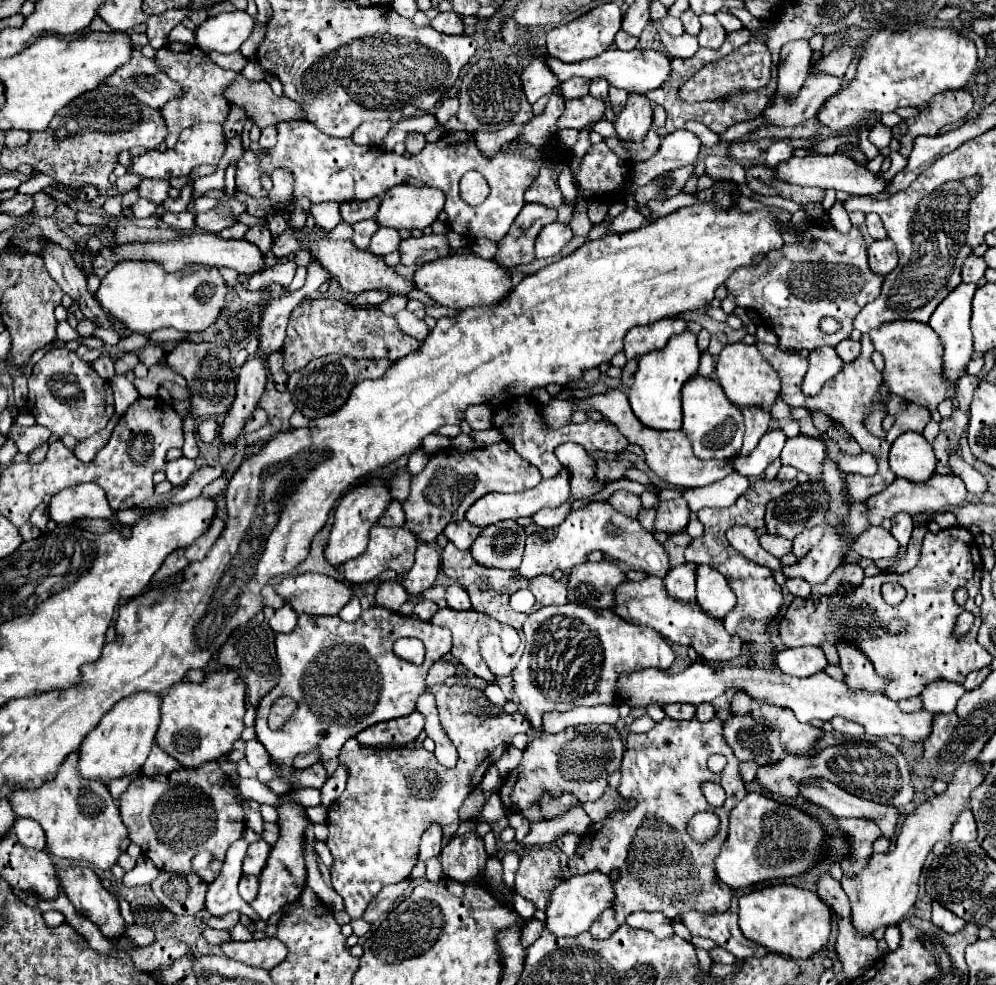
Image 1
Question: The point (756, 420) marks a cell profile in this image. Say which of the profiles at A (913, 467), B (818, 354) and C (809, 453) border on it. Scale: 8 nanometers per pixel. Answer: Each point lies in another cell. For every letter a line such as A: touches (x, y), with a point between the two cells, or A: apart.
A: apart
B: apart
C: apart

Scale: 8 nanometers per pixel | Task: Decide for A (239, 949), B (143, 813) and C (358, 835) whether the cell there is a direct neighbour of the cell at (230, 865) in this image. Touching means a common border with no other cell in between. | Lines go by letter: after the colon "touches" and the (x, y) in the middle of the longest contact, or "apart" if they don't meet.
A: apart
B: touches (224, 860)
C: apart

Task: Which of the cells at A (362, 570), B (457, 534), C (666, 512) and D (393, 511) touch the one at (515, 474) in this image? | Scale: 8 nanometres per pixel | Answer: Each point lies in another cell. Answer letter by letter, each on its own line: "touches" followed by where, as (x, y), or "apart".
A: touches (412, 533)
B: touches (452, 522)
C: apart
D: touches (404, 514)

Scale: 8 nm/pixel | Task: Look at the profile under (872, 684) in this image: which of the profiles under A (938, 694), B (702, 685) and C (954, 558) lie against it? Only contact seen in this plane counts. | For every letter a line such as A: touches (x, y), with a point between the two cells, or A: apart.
A: apart
B: touches (863, 688)
C: touches (868, 657)

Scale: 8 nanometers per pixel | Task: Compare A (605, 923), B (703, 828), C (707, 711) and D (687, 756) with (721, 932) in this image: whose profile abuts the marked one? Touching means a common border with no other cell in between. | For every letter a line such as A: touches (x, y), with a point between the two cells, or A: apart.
A: apart
B: apart
C: apart
D: touches (703, 913)

